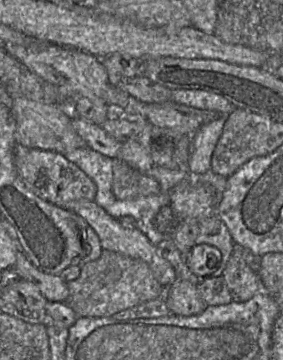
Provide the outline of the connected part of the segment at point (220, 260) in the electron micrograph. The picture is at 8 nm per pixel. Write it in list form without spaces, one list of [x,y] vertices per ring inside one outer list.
[[[213,215],[200,221],[200,232],[195,241],[195,246],[188,252],[181,253],[181,262],[175,269],[178,279],[189,281],[193,284],[202,283],[210,277],[220,277],[234,250],[234,242],[224,222]]]

